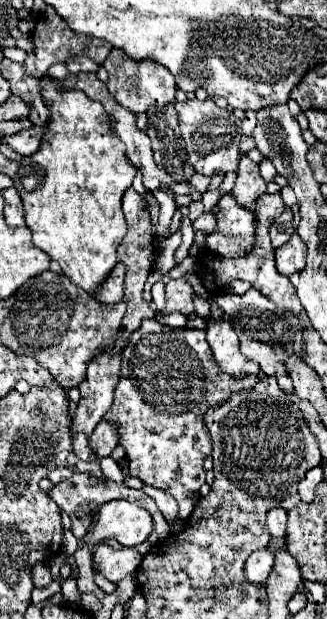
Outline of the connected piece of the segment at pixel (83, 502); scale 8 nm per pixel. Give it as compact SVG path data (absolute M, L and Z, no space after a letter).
M74 473L72 479L66 479L66 481L62 481L62 483L58 483L58 485L52 487L50 499L52 499L62 511L66 511L66 513L70 515L70 519L74 521L74 535L76 535L78 539L82 539L82 537L88 533L88 527L90 527L90 523L92 523L98 507L100 507L102 503L114 501L114 499L126 499L126 501L136 503L136 505L140 505L140 507L144 507L146 511L152 513L152 517L154 517L154 533L152 533L152 537L148 539L150 543L164 541L164 539L170 535L170 533L168 533L168 523L166 523L166 519L162 517L162 513L158 511L154 499L150 499L144 491L130 489L130 487L126 487L124 483L116 483L116 481L108 479L108 477L102 477L102 479L100 479L100 477L92 477L90 473Z

